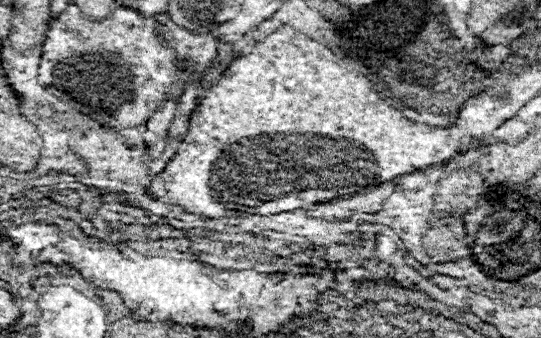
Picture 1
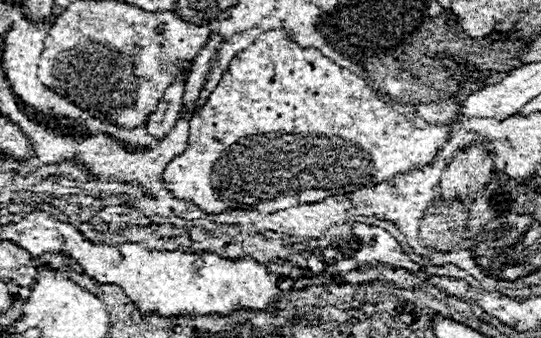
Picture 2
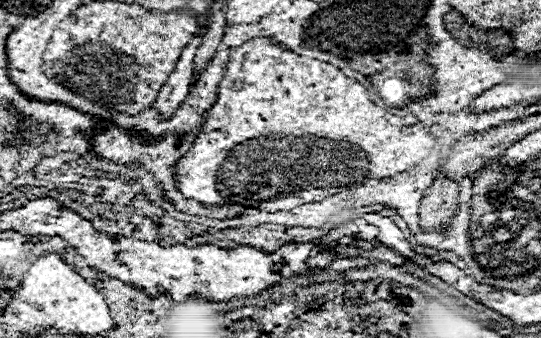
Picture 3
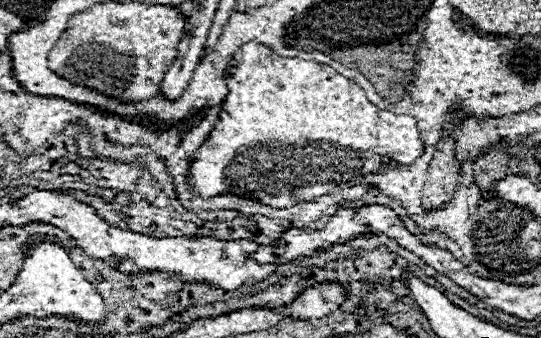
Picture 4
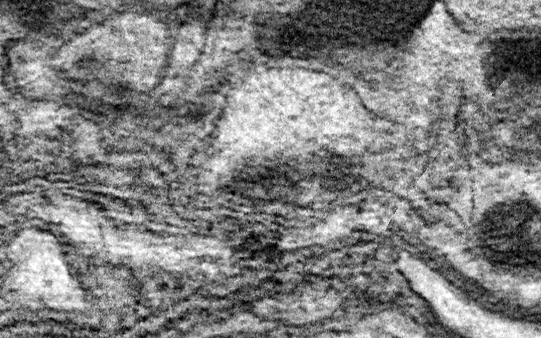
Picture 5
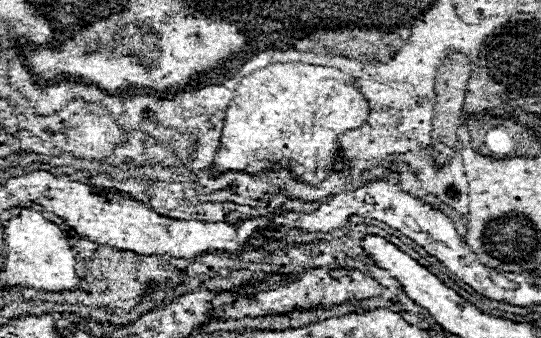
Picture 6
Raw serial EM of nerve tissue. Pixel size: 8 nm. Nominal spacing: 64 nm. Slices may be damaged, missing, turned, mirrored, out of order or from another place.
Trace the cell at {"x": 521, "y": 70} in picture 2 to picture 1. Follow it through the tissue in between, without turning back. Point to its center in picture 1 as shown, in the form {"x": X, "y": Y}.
{"x": 289, "y": 127}

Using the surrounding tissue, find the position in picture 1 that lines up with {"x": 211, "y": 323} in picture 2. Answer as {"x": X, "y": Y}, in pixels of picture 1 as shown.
{"x": 211, "y": 321}

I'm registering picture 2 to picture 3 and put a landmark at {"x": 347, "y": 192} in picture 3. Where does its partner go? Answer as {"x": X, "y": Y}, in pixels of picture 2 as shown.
{"x": 342, "y": 193}

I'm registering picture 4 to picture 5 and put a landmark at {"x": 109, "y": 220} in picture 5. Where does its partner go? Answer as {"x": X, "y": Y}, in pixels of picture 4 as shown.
{"x": 114, "y": 213}

